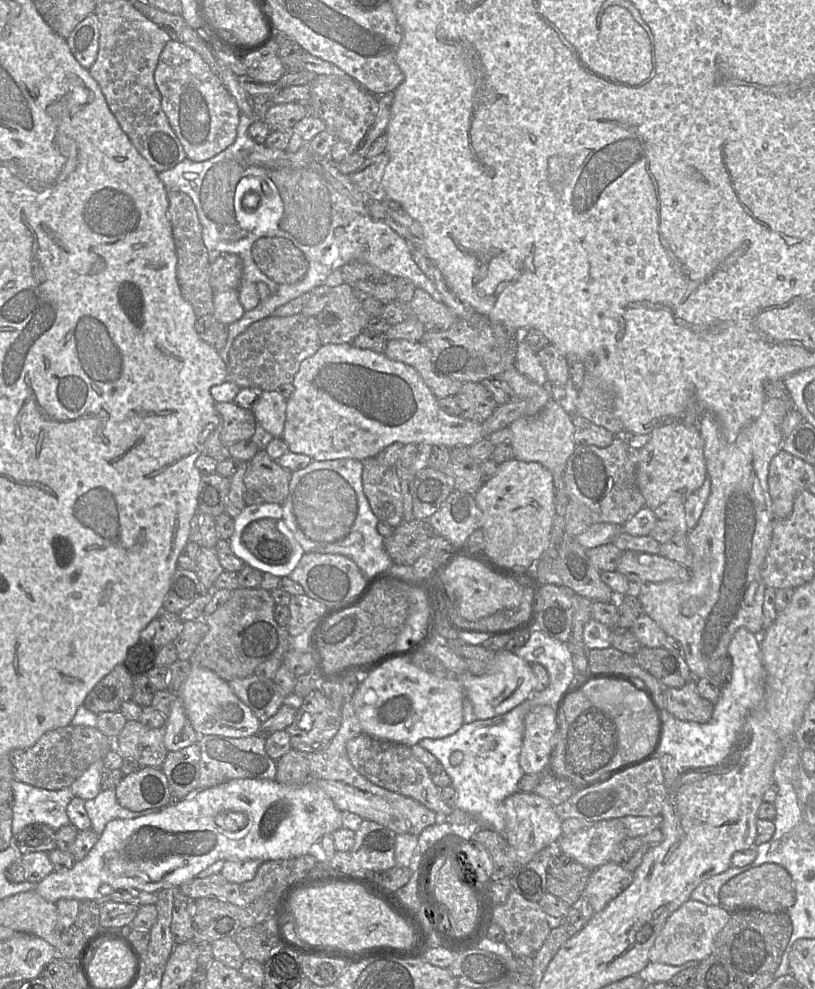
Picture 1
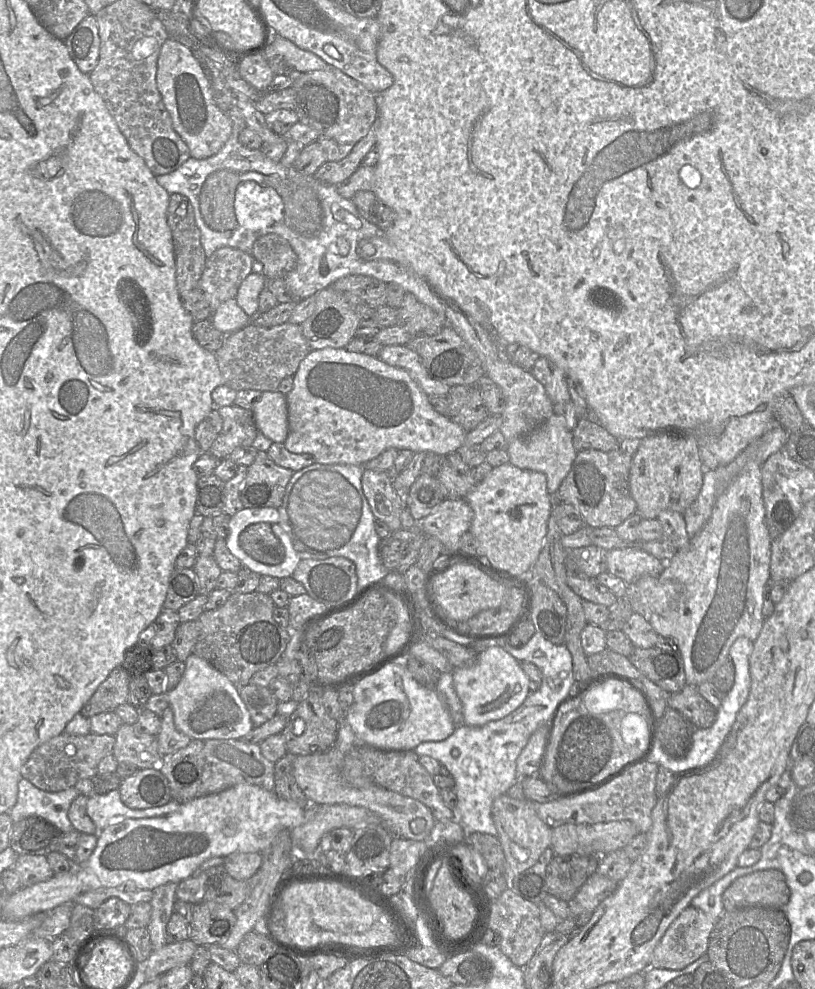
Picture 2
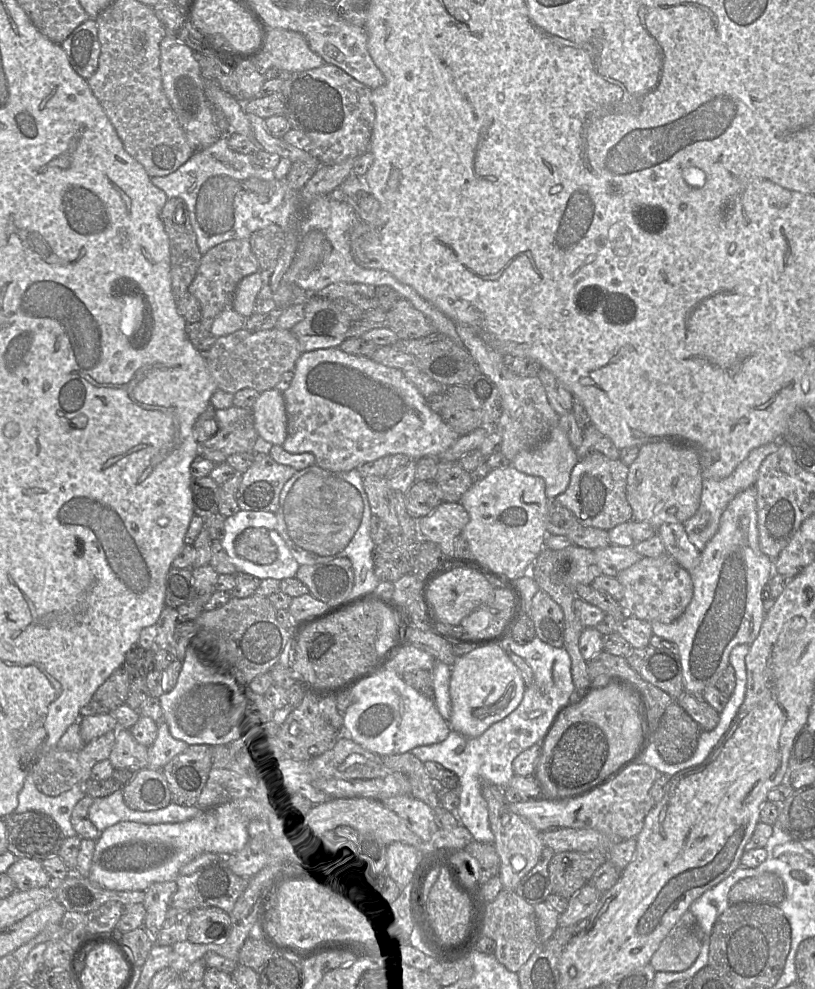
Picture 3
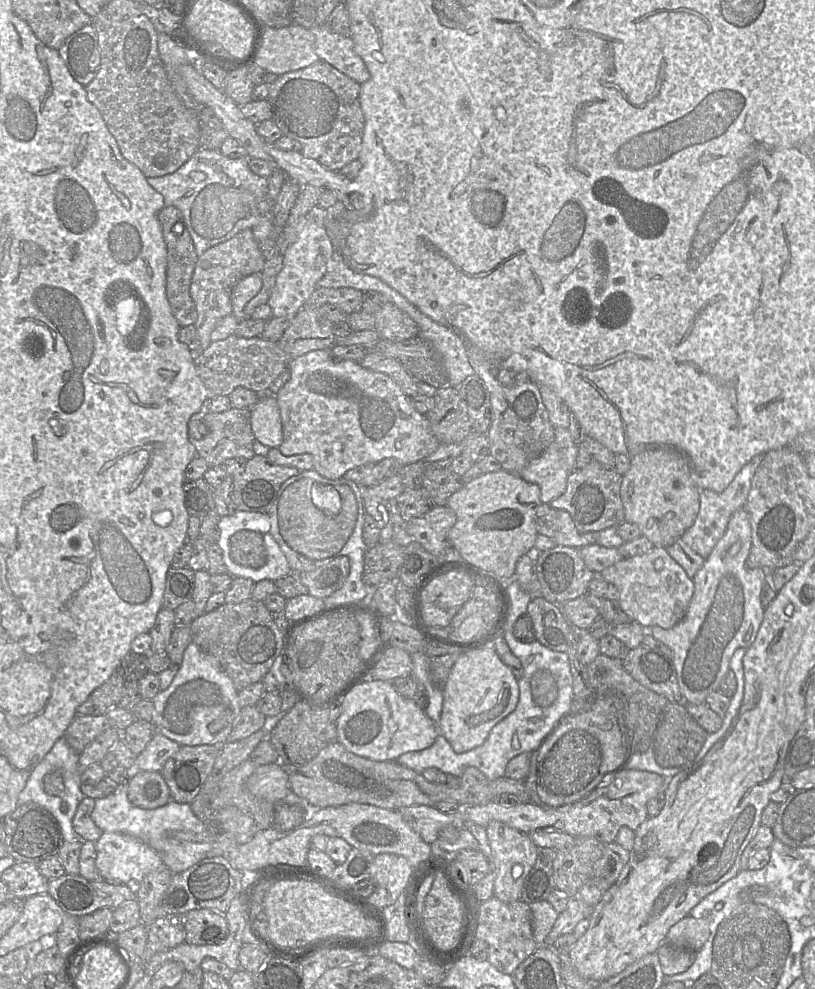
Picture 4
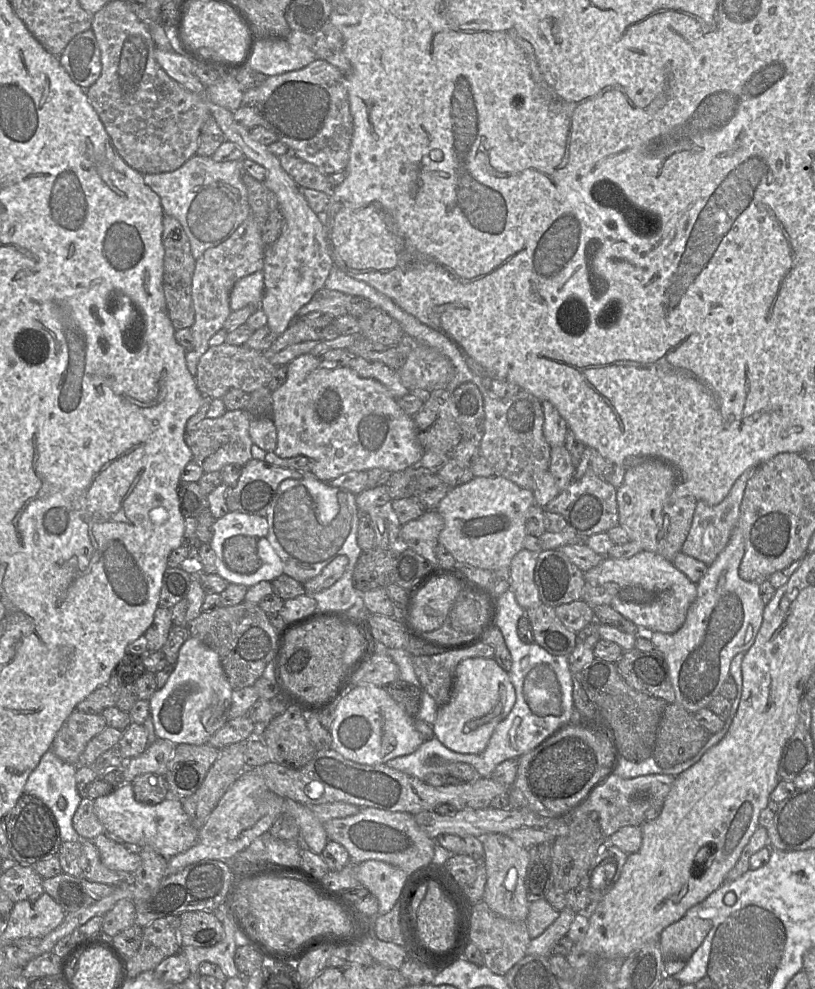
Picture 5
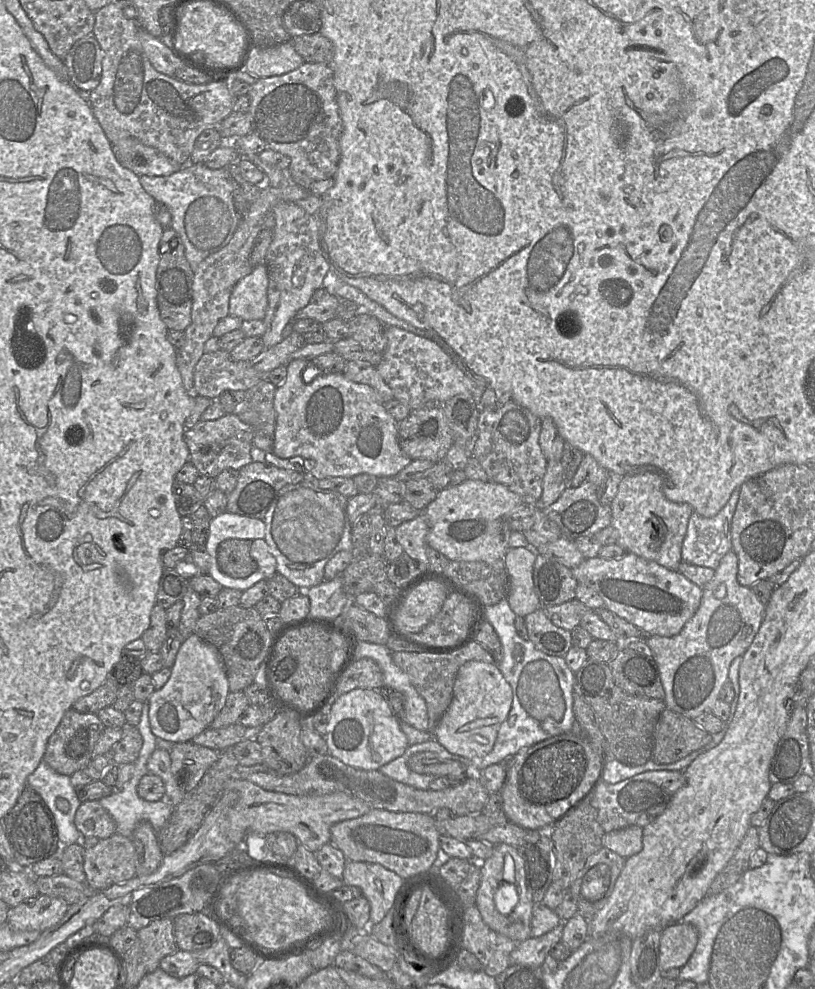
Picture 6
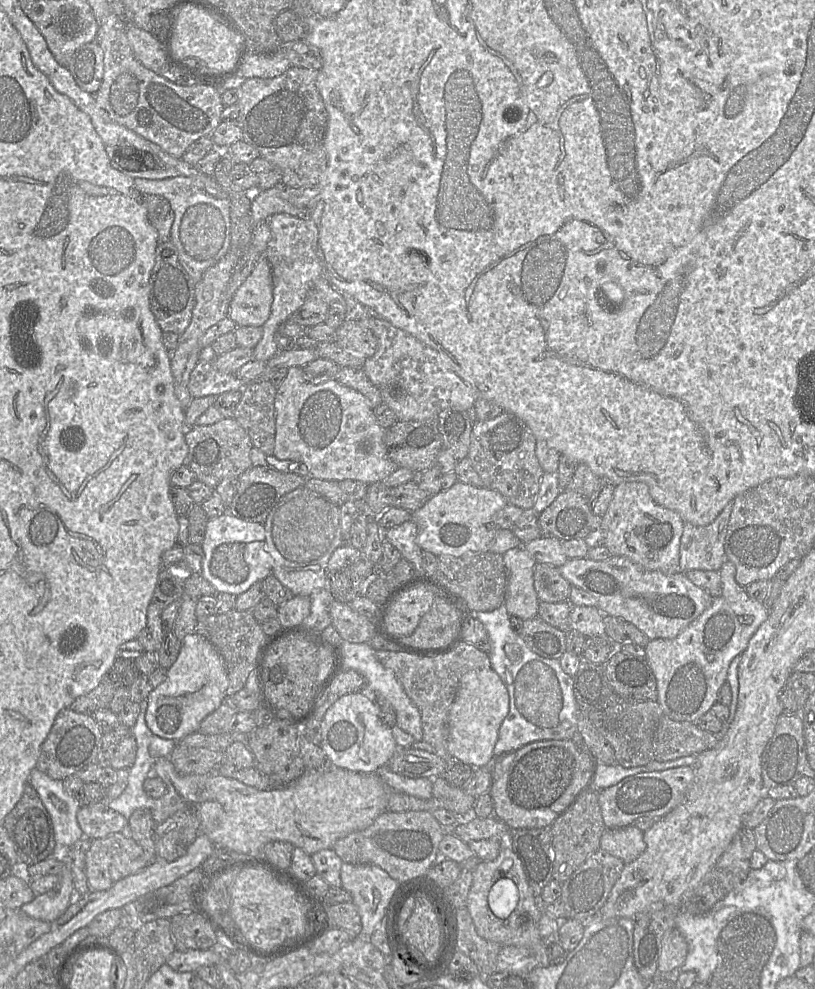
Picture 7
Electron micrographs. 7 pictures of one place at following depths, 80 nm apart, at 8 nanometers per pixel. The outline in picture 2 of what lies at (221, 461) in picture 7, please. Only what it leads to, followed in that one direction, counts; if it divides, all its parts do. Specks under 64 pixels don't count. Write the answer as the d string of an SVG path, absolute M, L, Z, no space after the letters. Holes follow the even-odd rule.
M235 404L220 407L217 410L223 421L222 430L208 453L222 460L236 448L252 446L258 429L251 410Z

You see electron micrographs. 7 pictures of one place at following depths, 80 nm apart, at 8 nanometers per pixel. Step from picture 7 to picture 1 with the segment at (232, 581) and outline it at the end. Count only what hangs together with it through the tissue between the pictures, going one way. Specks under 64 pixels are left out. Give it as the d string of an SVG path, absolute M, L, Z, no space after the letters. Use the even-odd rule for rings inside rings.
M271 518L249 523L243 529L241 543L255 558L269 565L283 565L292 556L289 541Z

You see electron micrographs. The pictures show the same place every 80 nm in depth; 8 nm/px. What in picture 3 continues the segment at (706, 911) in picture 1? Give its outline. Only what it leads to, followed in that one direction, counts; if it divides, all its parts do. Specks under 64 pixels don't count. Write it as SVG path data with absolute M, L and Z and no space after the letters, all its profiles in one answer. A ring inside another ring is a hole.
M687 910L662 940L650 964L656 972L680 972L695 962L701 948L702 933L697 919Z

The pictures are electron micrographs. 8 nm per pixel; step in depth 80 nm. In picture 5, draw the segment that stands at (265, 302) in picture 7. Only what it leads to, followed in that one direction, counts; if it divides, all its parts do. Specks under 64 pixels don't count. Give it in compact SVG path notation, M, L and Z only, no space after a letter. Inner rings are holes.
M257 271L238 280L230 293L231 311L259 306L264 294L264 272Z

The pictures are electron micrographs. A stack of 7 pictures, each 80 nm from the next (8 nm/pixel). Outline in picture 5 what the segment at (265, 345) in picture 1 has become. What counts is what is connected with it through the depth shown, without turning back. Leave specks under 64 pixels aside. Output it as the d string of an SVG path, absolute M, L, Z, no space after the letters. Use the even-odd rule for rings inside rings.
M223 343L210 346L202 355L197 367L195 383L203 397L222 398L230 389L240 389L248 394L267 386L274 371L278 368L271 364L263 354L246 345L229 345Z

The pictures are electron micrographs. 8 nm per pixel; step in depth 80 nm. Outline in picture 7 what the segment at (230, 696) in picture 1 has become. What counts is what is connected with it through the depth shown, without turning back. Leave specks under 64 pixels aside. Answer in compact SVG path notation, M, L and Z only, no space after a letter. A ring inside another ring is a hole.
M191 633L184 637L178 657L167 671L167 678L152 689L147 700L146 724L154 735L179 741L186 735L197 732L201 722L214 712L226 697L229 679L226 666L215 647L202 635Z

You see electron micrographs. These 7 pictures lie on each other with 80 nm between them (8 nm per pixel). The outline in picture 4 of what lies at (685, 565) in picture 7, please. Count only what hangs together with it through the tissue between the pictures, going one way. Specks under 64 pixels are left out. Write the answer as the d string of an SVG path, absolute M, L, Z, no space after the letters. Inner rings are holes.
M764 454L753 457L735 475L729 486L722 492L717 493L709 489L700 490L700 508L694 523L682 535L682 540L702 558L706 559L717 542L724 535L732 514L744 507L747 496L751 489L752 478L762 462Z

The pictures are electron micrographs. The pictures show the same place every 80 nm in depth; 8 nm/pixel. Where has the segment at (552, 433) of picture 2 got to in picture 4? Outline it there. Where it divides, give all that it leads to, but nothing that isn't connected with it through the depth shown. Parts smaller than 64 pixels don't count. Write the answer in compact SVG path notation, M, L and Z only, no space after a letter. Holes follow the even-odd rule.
M553 441L519 475L539 486L541 503L550 503L565 492L569 474L563 452Z

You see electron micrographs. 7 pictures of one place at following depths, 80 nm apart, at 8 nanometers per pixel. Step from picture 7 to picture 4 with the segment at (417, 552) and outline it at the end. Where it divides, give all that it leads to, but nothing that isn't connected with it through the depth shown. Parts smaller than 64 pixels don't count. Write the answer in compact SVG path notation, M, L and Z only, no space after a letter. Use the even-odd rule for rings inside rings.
M447 505L432 506L426 514L408 521L407 532L426 551L441 560L447 534L455 522L456 514Z

